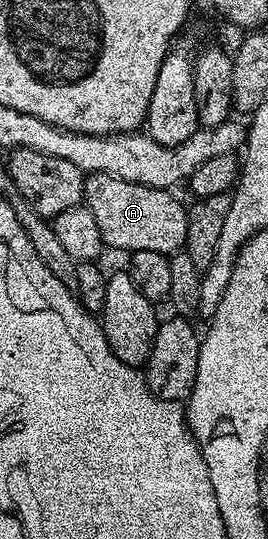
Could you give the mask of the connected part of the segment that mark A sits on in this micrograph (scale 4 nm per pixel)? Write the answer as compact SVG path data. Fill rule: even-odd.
M94 173L84 180L82 203L94 213L98 233L102 233L109 248L117 247L125 253L156 250L171 257L183 248L188 228L185 204L180 204L172 194L171 190L162 187L122 181L122 177L110 177L110 173Z

